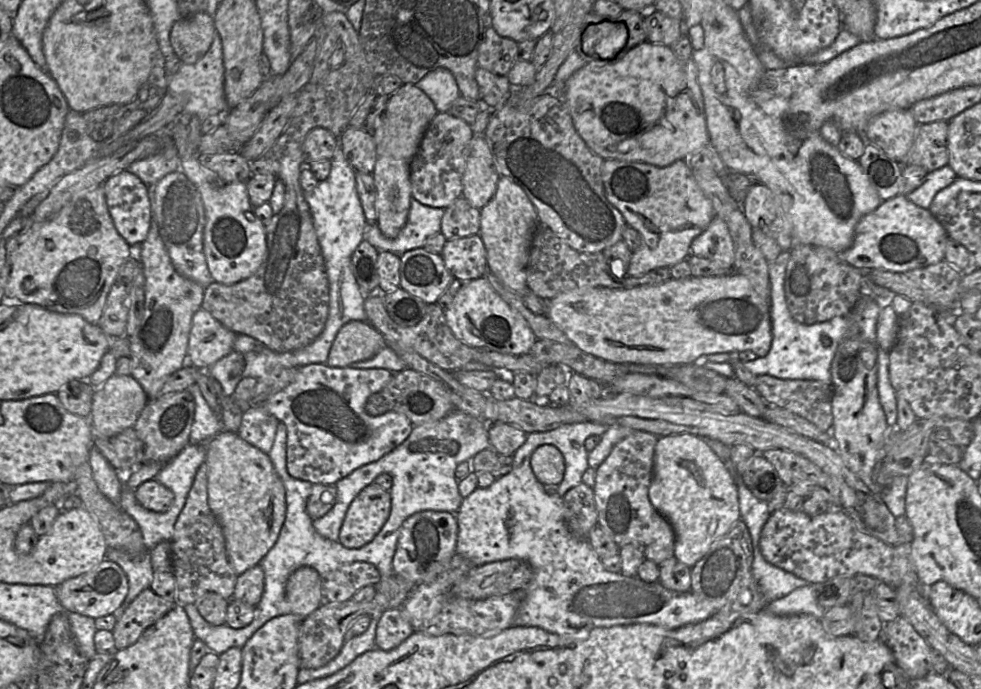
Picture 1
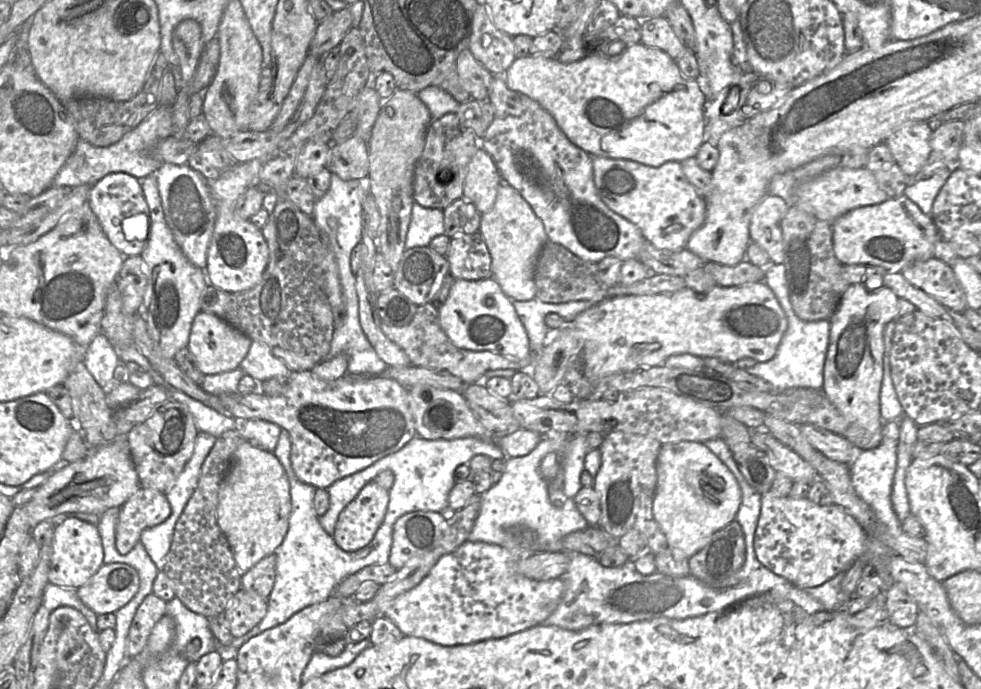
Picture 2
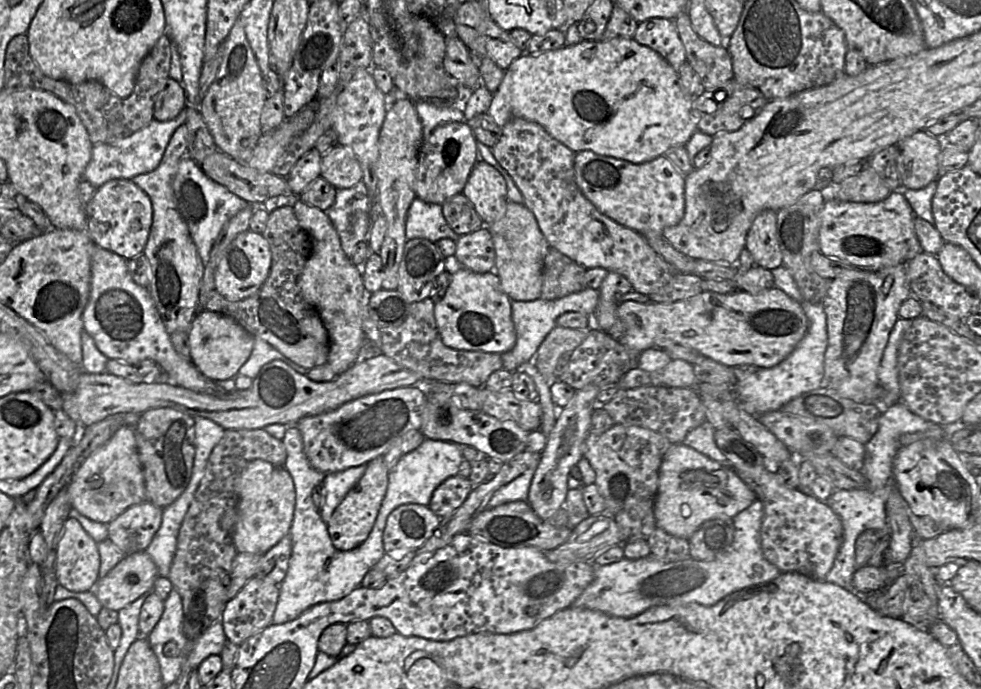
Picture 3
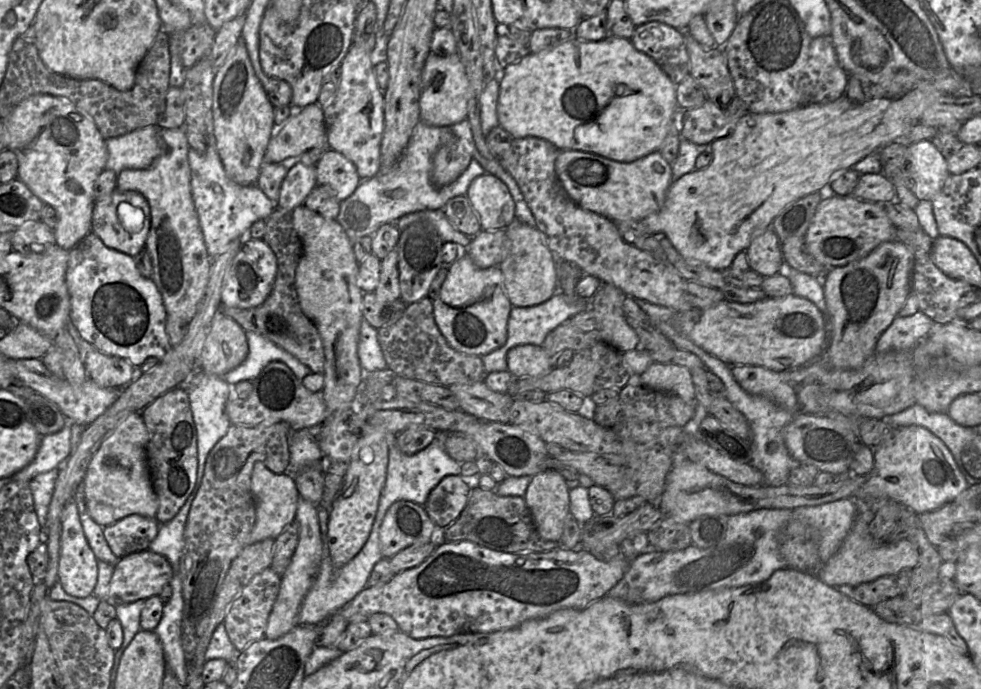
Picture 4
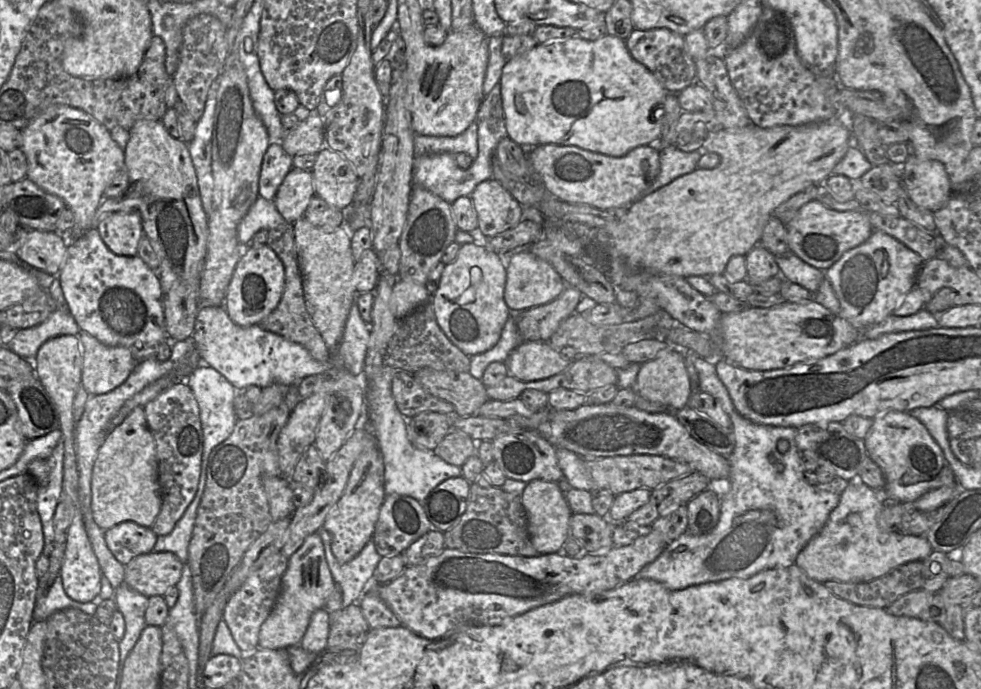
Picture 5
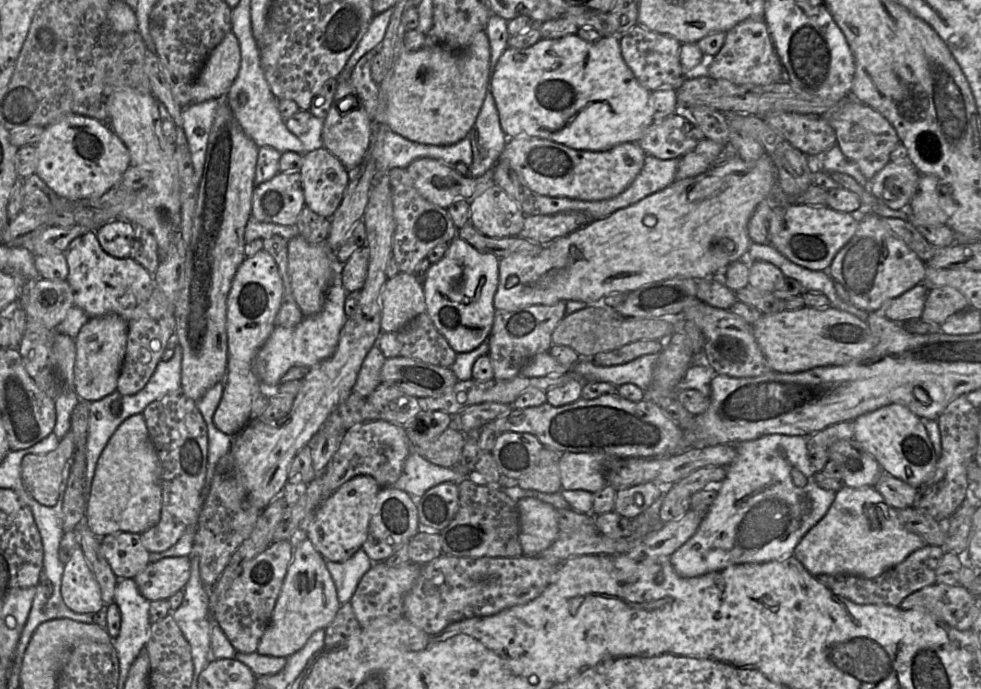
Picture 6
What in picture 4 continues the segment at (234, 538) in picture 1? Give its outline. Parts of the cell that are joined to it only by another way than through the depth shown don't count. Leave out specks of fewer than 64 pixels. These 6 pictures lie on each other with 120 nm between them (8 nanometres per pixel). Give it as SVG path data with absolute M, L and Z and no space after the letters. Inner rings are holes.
M258 461L253 467L251 488L256 503L256 522L248 536L246 545L269 538L275 540L288 525L295 522L300 496L294 481L294 475L288 473L275 474Z

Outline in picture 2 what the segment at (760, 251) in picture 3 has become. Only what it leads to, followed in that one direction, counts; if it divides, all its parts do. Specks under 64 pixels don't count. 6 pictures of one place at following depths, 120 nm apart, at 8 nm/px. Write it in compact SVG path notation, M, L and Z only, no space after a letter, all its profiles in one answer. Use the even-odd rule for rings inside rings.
M768 193L757 204L752 214L749 227L750 240L767 252L772 264L784 262L784 244L780 224L790 204L783 198Z

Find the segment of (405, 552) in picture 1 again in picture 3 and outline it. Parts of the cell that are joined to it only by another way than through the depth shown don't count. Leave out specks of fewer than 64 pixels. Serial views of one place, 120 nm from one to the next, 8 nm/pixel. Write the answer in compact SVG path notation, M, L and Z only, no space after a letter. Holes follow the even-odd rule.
M419 504L401 505L388 516L383 532L383 548L387 555L399 556L403 552L415 551L432 536L439 526L440 518L428 506Z

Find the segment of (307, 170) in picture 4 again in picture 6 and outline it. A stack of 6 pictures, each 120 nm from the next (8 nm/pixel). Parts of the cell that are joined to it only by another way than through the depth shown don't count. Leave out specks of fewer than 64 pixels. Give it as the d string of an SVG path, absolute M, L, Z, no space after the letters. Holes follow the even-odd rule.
M279 172L254 188L251 216L265 223L296 225L305 206L300 172Z

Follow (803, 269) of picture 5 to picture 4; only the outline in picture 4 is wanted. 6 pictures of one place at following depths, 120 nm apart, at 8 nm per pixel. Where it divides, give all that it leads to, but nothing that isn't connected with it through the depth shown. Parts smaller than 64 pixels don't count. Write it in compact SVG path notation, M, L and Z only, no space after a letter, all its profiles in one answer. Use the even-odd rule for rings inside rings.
M784 261L778 274L787 277L790 280L795 296L803 297L811 301L821 311L829 343L832 331L832 321L824 296L824 278L826 278L826 275L824 277L812 276L791 267Z

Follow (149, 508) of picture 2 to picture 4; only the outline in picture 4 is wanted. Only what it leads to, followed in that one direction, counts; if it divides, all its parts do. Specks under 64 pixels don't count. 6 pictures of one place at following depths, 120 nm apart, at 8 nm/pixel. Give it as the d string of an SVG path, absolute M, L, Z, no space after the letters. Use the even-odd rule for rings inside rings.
M131 514L103 527L104 537L117 558L131 553L147 550L155 539L160 523L155 517Z

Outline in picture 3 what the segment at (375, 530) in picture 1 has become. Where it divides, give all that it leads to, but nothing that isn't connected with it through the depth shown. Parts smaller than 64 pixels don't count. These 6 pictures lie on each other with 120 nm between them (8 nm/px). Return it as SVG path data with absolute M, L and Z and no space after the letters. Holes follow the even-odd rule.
M383 457L371 460L359 482L347 493L327 523L332 545L339 551L351 551L360 546L369 536L377 518L388 485L389 470Z

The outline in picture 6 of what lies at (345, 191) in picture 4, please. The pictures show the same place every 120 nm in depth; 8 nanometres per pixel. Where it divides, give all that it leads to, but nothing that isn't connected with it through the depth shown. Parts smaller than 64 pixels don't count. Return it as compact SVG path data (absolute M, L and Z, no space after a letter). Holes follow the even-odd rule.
M325 147L304 154L300 169L305 205L315 213L332 218L350 181L341 161Z

